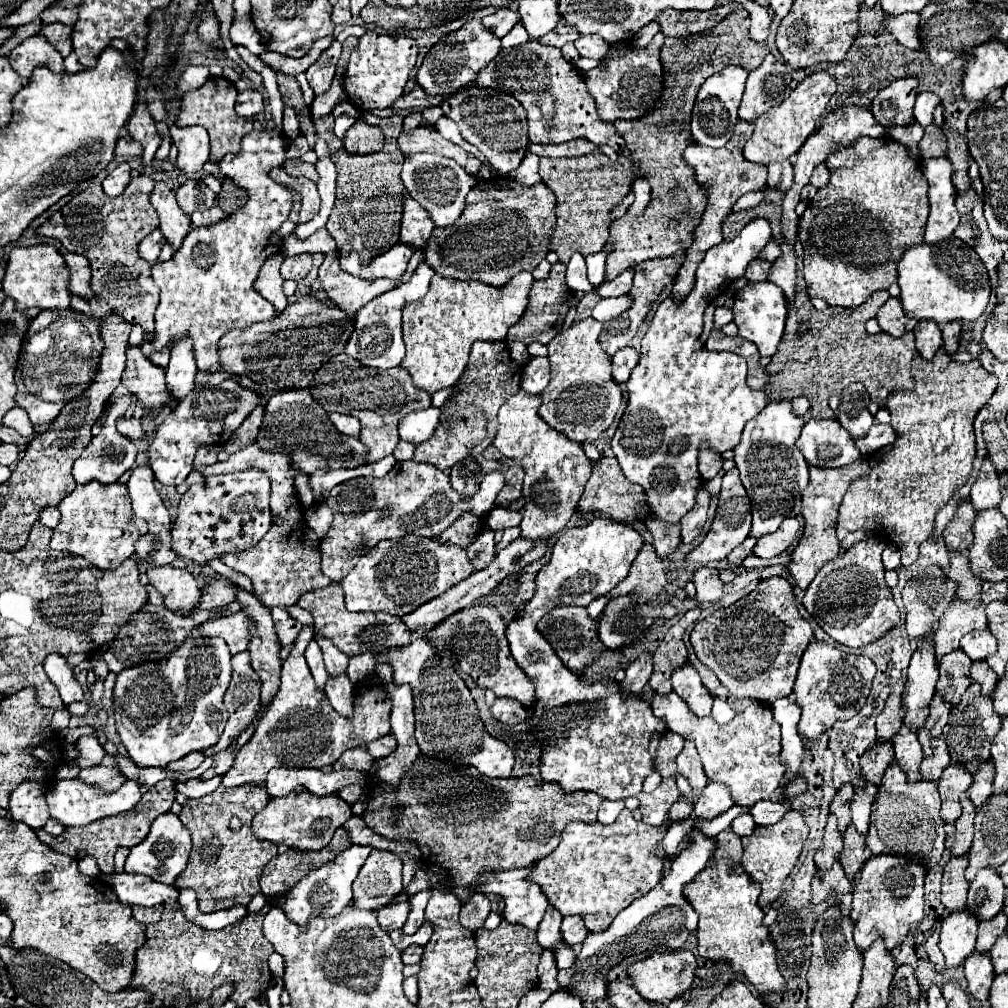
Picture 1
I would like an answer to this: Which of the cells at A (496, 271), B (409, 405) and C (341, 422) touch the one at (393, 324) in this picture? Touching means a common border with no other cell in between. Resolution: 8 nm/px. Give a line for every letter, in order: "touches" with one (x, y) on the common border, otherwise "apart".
A: touches (429, 267)
B: touches (366, 365)
C: apart

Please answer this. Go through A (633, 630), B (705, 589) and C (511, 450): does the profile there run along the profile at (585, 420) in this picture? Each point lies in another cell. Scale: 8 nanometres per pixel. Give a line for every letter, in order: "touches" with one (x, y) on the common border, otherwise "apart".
A: apart
B: apart
C: touches (553, 427)

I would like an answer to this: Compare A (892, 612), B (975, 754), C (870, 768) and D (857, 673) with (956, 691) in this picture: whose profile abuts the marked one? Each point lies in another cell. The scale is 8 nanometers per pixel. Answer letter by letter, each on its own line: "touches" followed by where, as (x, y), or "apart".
A: apart
B: touches (962, 695)
C: apart
D: apart

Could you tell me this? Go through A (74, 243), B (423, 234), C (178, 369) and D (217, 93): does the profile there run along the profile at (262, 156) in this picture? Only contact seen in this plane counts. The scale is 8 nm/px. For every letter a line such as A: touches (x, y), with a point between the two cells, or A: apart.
A: touches (158, 298)
B: apart
C: touches (192, 346)
D: touches (238, 146)

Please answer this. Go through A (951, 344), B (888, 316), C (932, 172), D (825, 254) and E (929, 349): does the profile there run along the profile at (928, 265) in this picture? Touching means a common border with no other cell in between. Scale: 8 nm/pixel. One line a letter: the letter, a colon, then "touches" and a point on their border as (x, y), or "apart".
A: touches (951, 321)
B: touches (904, 313)
C: touches (938, 241)
D: touches (901, 258)
E: touches (931, 321)

